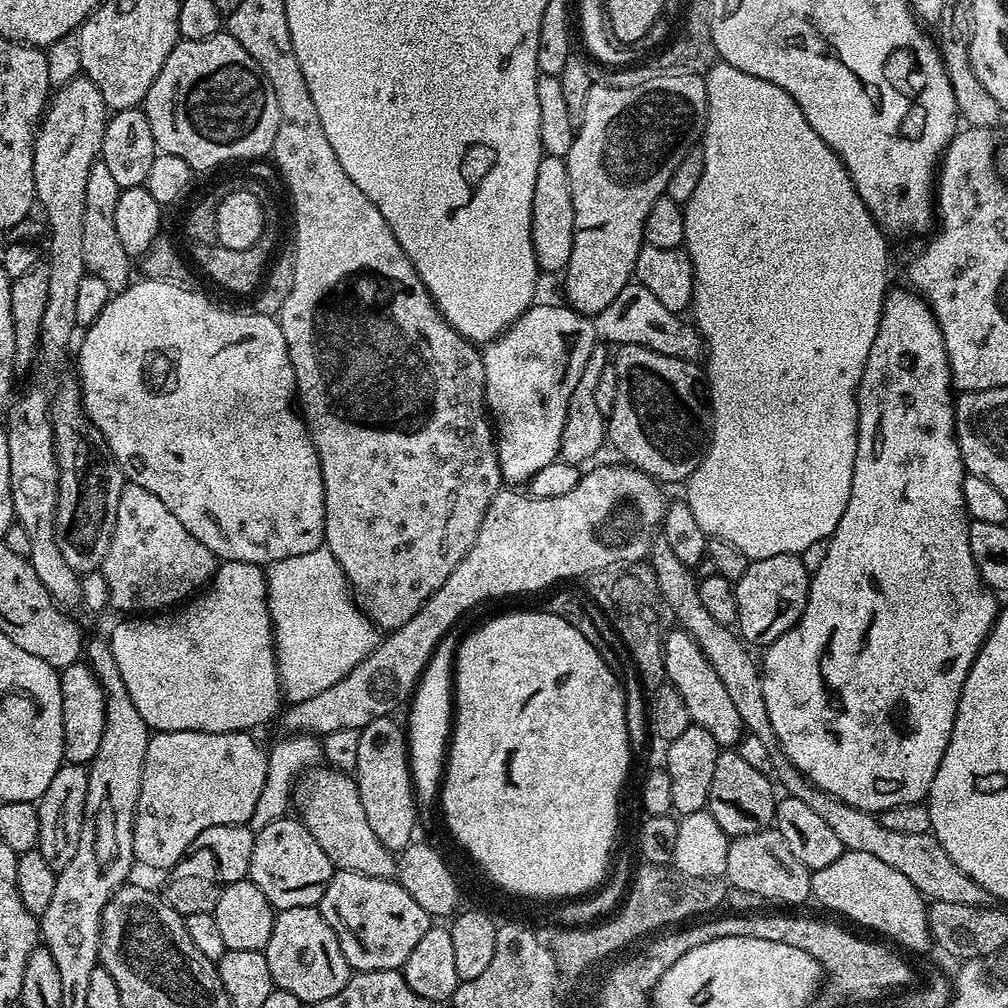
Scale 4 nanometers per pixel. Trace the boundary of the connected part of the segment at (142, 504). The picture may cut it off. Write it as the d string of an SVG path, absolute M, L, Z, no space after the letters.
M125 483L118 498L114 534L102 565L106 586L109 587L109 605L113 609L121 608L124 614L152 614L157 610L171 609L199 593L216 575L217 567L216 555L206 550L206 546L202 546L202 542L198 542L198 538L194 538L194 534L190 534L190 530L186 530L170 510L166 510L166 506L162 506L159 498L154 498L150 490L142 490L142 486Z

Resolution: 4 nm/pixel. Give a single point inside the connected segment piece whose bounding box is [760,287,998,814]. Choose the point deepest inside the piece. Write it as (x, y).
(862, 692)

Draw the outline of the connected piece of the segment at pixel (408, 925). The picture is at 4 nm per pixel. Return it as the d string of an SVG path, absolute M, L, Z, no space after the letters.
M337 871L326 886L324 896L318 910L326 922L330 922L330 930L338 938L338 946L342 946L342 954L346 954L346 962L356 972L373 972L374 970L403 969L406 958L410 958L410 950L418 946L422 934L430 927L430 917L410 894L395 879L382 876L367 876L361 872Z

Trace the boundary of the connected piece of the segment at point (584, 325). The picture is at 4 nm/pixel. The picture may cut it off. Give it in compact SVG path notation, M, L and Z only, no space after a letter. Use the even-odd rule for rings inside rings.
M639 282L622 286L622 290L618 290L618 298L614 298L606 310L593 316L584 316L563 303L540 303L533 303L501 336L489 340L482 352L484 399L494 421L500 475L512 486L520 486L523 480L524 483L531 481L532 476L542 470L542 466L550 466L550 462L559 457L562 426L566 426L566 406L570 406L570 394L574 394L574 386L578 382L578 374L582 374L582 366L586 366L586 358L590 358L593 348L601 342L612 346L637 344L658 354L689 362L699 361L699 356L701 359L706 352L704 340L696 325L683 315L666 310L666 306L662 306L662 302L658 302L658 298L654 298L654 294L650 294L650 290L646 290L646 286Z

